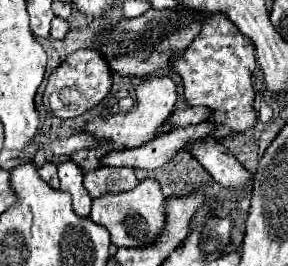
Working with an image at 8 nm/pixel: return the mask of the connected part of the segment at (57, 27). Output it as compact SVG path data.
M54 17L54 19L52 19L50 35L52 35L54 39L64 39L64 37L66 37L66 33L68 33L68 29L70 29L70 25L68 25L68 21L66 21L66 19Z

